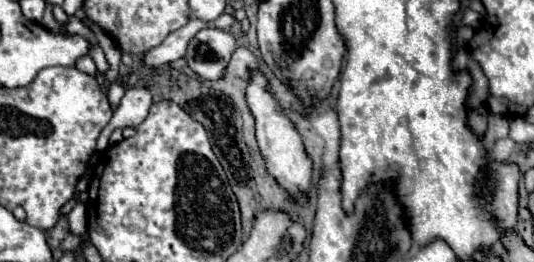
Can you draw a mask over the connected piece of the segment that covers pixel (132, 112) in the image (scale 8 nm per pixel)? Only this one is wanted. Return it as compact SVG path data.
M127 87L121 103L115 107L111 121L107 127L101 131L99 141L97 141L97 151L105 151L109 145L109 135L117 127L137 127L139 123L145 121L149 107L151 107L151 93L147 87Z

